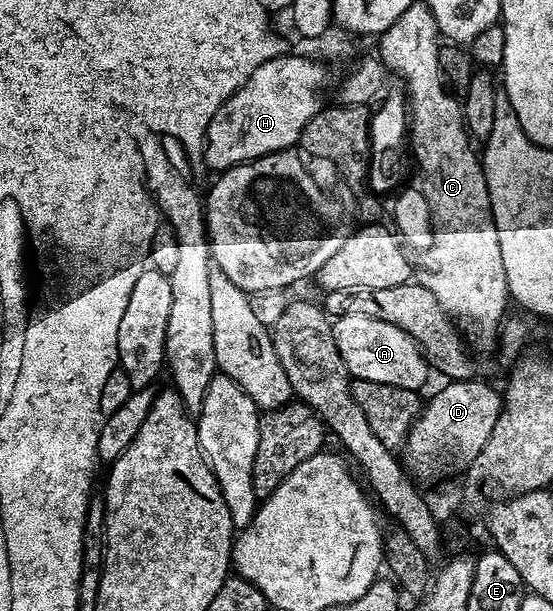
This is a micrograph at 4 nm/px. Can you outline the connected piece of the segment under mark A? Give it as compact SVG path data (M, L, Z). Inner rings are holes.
M346 314L333 322L337 351L352 379L377 380L377 384L393 384L397 388L422 391L427 382L429 367L418 342L401 328L373 320L373 316Z

